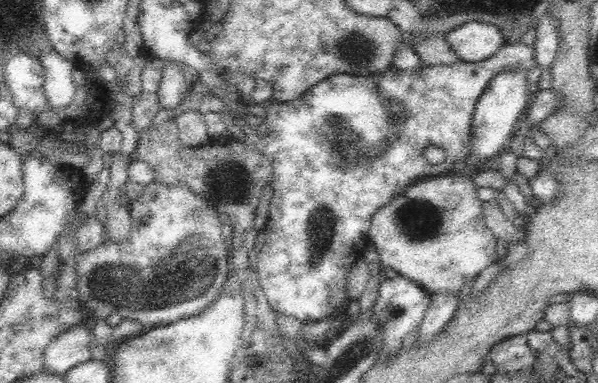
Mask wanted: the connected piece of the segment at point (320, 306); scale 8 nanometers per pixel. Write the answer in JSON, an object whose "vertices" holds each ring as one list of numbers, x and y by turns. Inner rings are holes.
{"vertices":[[523,42,513,44,505,43,496,53,479,62,466,62,460,59,449,64,438,64,412,69,396,69,391,66,382,73,366,76,348,73,335,73,329,75,325,80,308,89,299,99,286,103,270,101,266,105,265,123,268,124,269,134,260,139,252,137,256,148,271,162,273,179,270,181,273,194,269,203,269,220,263,233,266,234,266,243,257,253,258,261,255,272,259,277,259,284,264,290,267,302,270,307,282,314,296,318,301,322,320,321,334,311,340,311,340,307,346,303,346,277,348,271,358,258,362,256,364,249,370,245,369,230,372,226,372,217,378,209,388,205,393,196,402,195,410,185,422,182,430,178,443,176,448,169,453,169,454,163,462,162,472,153,471,138,473,137,472,123,477,102,486,90,490,78,499,71,514,66,522,66,526,71,536,66,534,61,534,48],[428,147,442,147,446,154,446,160,439,165,431,165,424,156]]}

